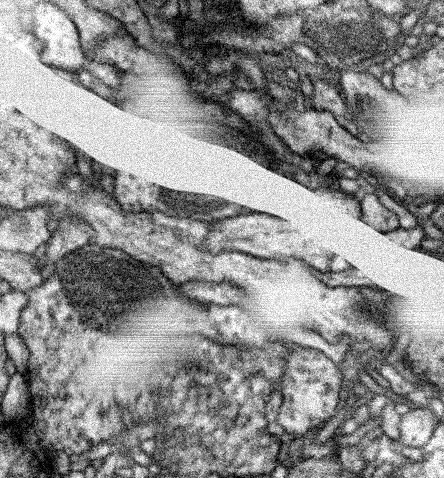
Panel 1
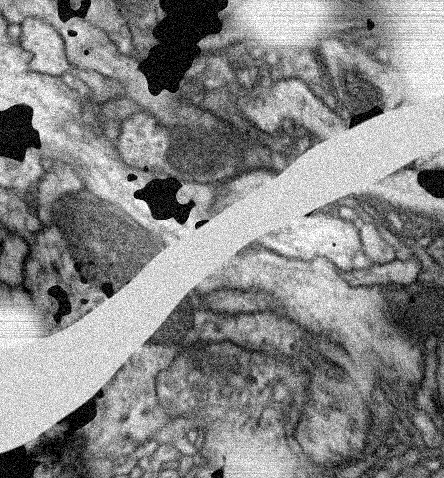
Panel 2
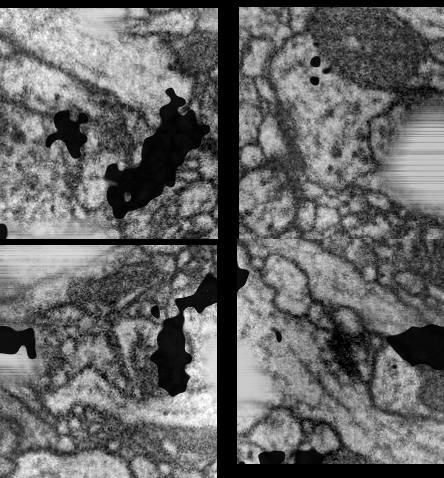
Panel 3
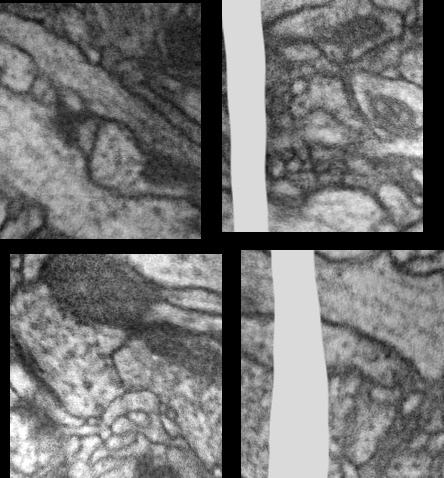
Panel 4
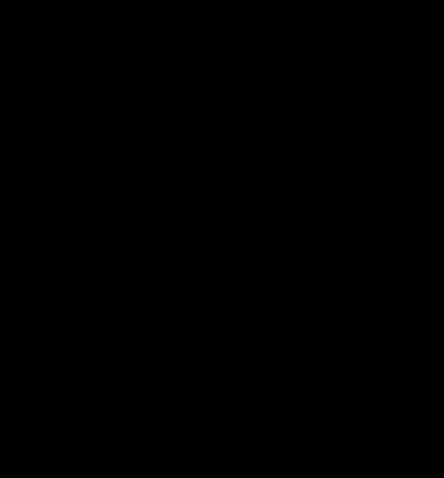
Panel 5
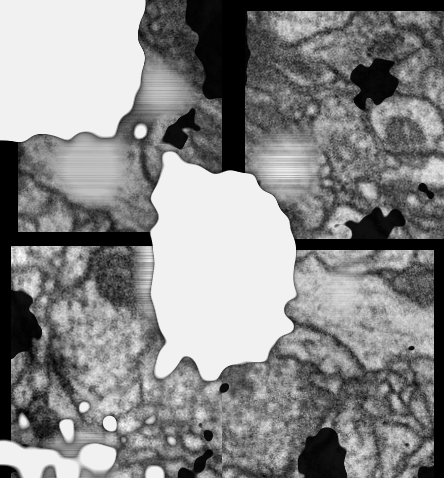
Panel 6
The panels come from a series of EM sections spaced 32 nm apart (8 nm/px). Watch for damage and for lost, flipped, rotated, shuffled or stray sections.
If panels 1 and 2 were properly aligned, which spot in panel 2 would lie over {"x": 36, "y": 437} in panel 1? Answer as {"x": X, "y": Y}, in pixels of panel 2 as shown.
{"x": 75, "y": 452}

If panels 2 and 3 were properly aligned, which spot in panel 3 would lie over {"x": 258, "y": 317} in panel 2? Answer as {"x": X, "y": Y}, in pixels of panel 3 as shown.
{"x": 15, "y": 62}

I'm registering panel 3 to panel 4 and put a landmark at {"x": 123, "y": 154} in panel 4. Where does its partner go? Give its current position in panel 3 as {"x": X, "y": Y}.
{"x": 401, "y": 377}

